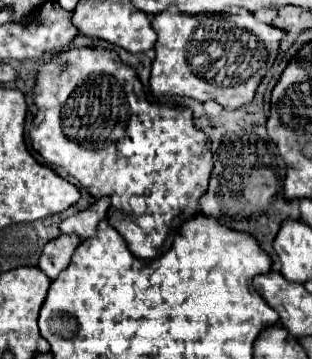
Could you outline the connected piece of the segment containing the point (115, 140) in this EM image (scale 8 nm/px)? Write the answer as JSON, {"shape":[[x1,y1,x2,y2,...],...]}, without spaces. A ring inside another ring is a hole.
{"shape":[[78,47,58,53,50,63,40,67,36,77,34,101,38,113,30,129,30,141,32,149,46,165,50,163,66,169,94,199,110,197,112,205,108,211,108,223,120,231,134,257,152,261,160,255,160,247,164,247,172,231,172,221,176,219,184,223,192,217,192,213,198,213,198,201,208,189,214,163,210,139,194,127,192,111,188,107,148,103,142,93,136,71,120,65,116,51],[132,195,146,197,148,209,142,217,134,217,130,213,128,199]]}

